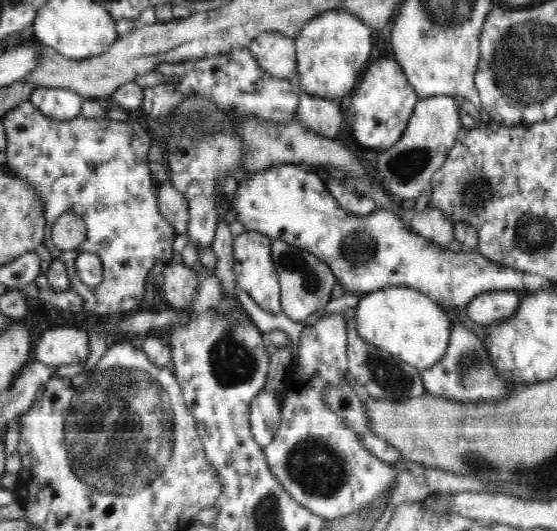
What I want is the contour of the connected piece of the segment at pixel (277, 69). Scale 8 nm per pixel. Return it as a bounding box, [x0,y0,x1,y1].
[249,32,299,84]

